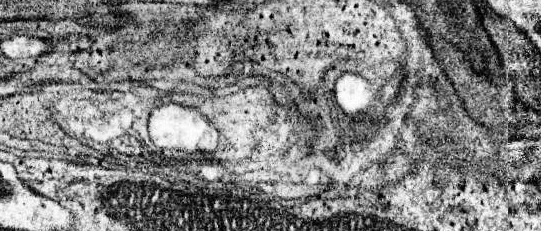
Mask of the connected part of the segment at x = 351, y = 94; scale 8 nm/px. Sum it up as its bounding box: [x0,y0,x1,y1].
[335,72,375,118]

